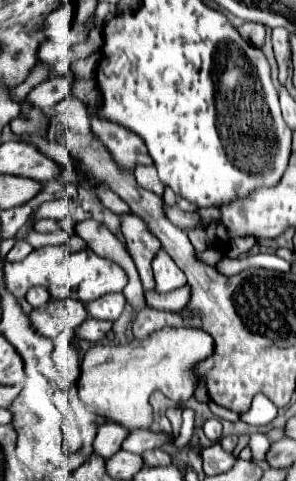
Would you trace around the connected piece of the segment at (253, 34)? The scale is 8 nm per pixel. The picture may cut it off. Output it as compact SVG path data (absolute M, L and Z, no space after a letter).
M243 23L241 27L237 27L239 35L243 37L243 41L247 41L253 47L261 47L263 39L265 39L265 27L259 23Z

